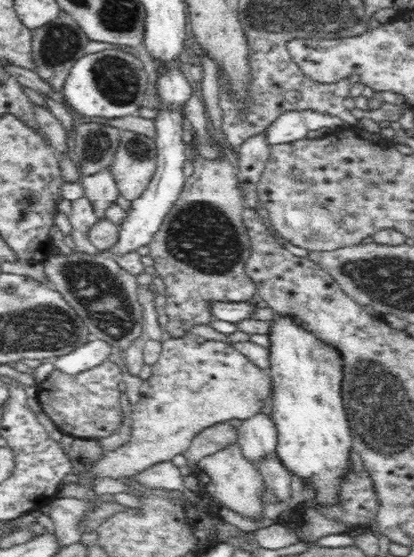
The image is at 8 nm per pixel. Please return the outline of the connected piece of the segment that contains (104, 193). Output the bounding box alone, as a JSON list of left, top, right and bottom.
[81,167,120,219]

